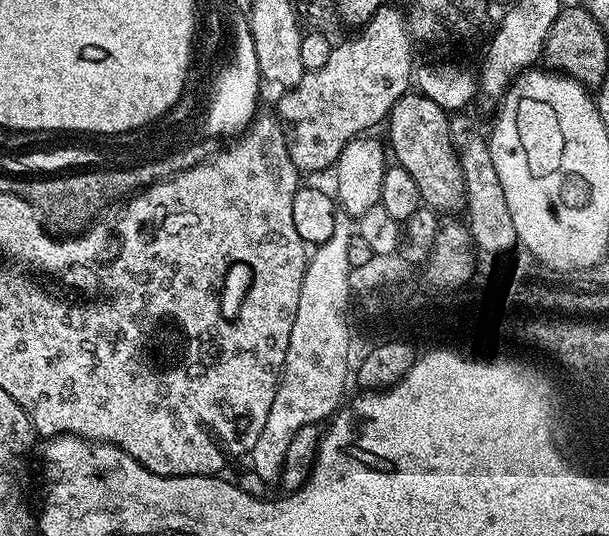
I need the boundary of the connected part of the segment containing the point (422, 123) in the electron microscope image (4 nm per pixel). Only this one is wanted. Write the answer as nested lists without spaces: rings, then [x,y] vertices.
[[[409,90],[388,112],[386,129],[388,128],[387,147],[396,157],[395,163],[401,164],[414,178],[420,191],[420,199],[437,214],[456,214],[465,207],[465,195],[462,170],[452,149],[448,133],[449,113],[438,106],[430,98],[421,96],[419,91]]]

